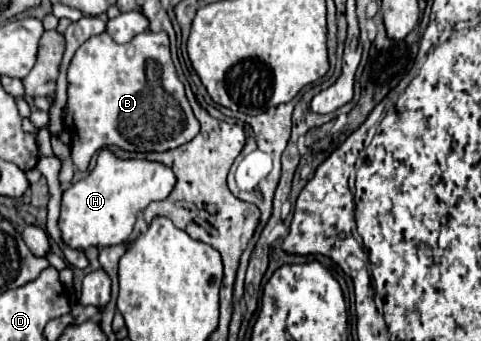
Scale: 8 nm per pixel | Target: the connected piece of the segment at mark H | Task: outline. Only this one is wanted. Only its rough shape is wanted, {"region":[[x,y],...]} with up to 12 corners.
{"region":[[103,149],[61,197],[73,249],[129,239],[175,187],[171,167]]}

